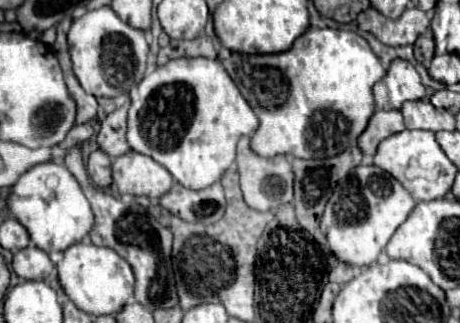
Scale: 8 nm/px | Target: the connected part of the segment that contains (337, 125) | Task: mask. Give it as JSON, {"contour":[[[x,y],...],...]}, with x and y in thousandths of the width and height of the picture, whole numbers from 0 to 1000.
{"contour":[[[670,87],[630,155],[604,167],[517,167],[504,161],[500,180],[483,186],[487,217],[509,241],[517,279],[535,316],[543,316],[552,353],[565,372],[561,402],[548,421],[548,464],[561,483],[587,489],[600,477],[639,477],[648,489],[709,489],[717,477],[739,477],[757,452],[774,446],[778,415],[796,396],[804,353],[813,353],[809,266],[822,254],[839,217],[822,173],[804,155],[800,130],[761,93],[730,87]]]}

